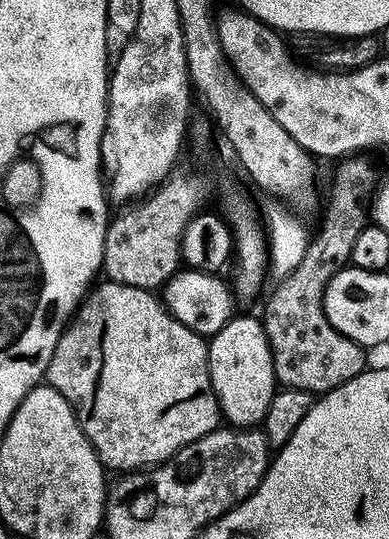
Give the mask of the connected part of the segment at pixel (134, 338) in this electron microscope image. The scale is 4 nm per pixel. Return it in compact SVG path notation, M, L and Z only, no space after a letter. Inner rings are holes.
M100 283L79 303L62 330L56 349L52 349L52 361L48 361L45 382L68 401L103 468L137 473L165 463L184 445L217 431L223 422L222 411L210 380L207 340L192 333L188 325L180 325L154 291Z

